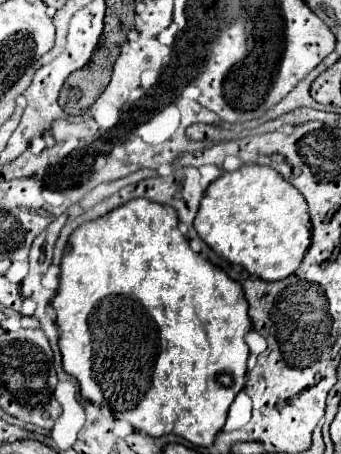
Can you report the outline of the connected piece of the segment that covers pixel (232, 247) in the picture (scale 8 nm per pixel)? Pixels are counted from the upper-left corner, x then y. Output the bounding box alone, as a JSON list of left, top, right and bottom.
[194,164,310,280]

